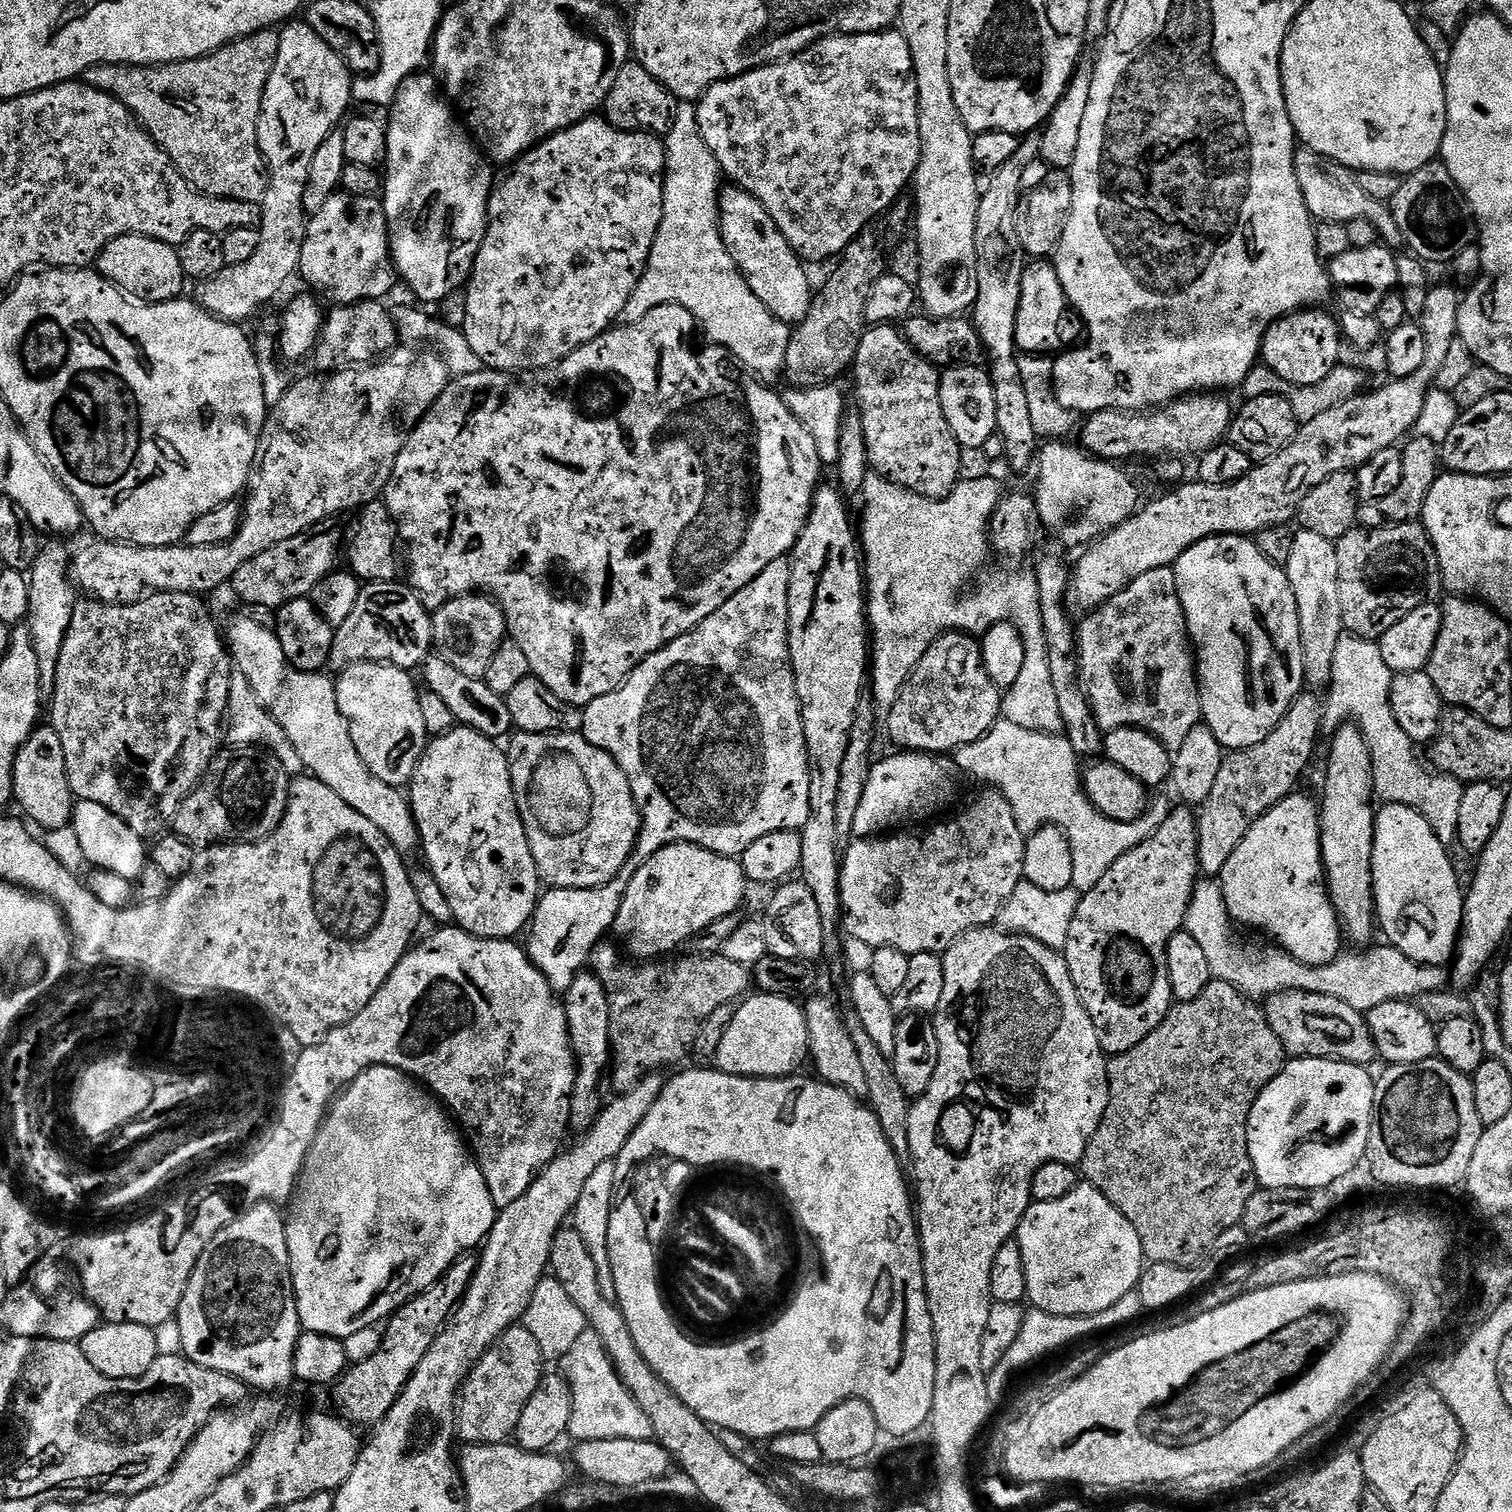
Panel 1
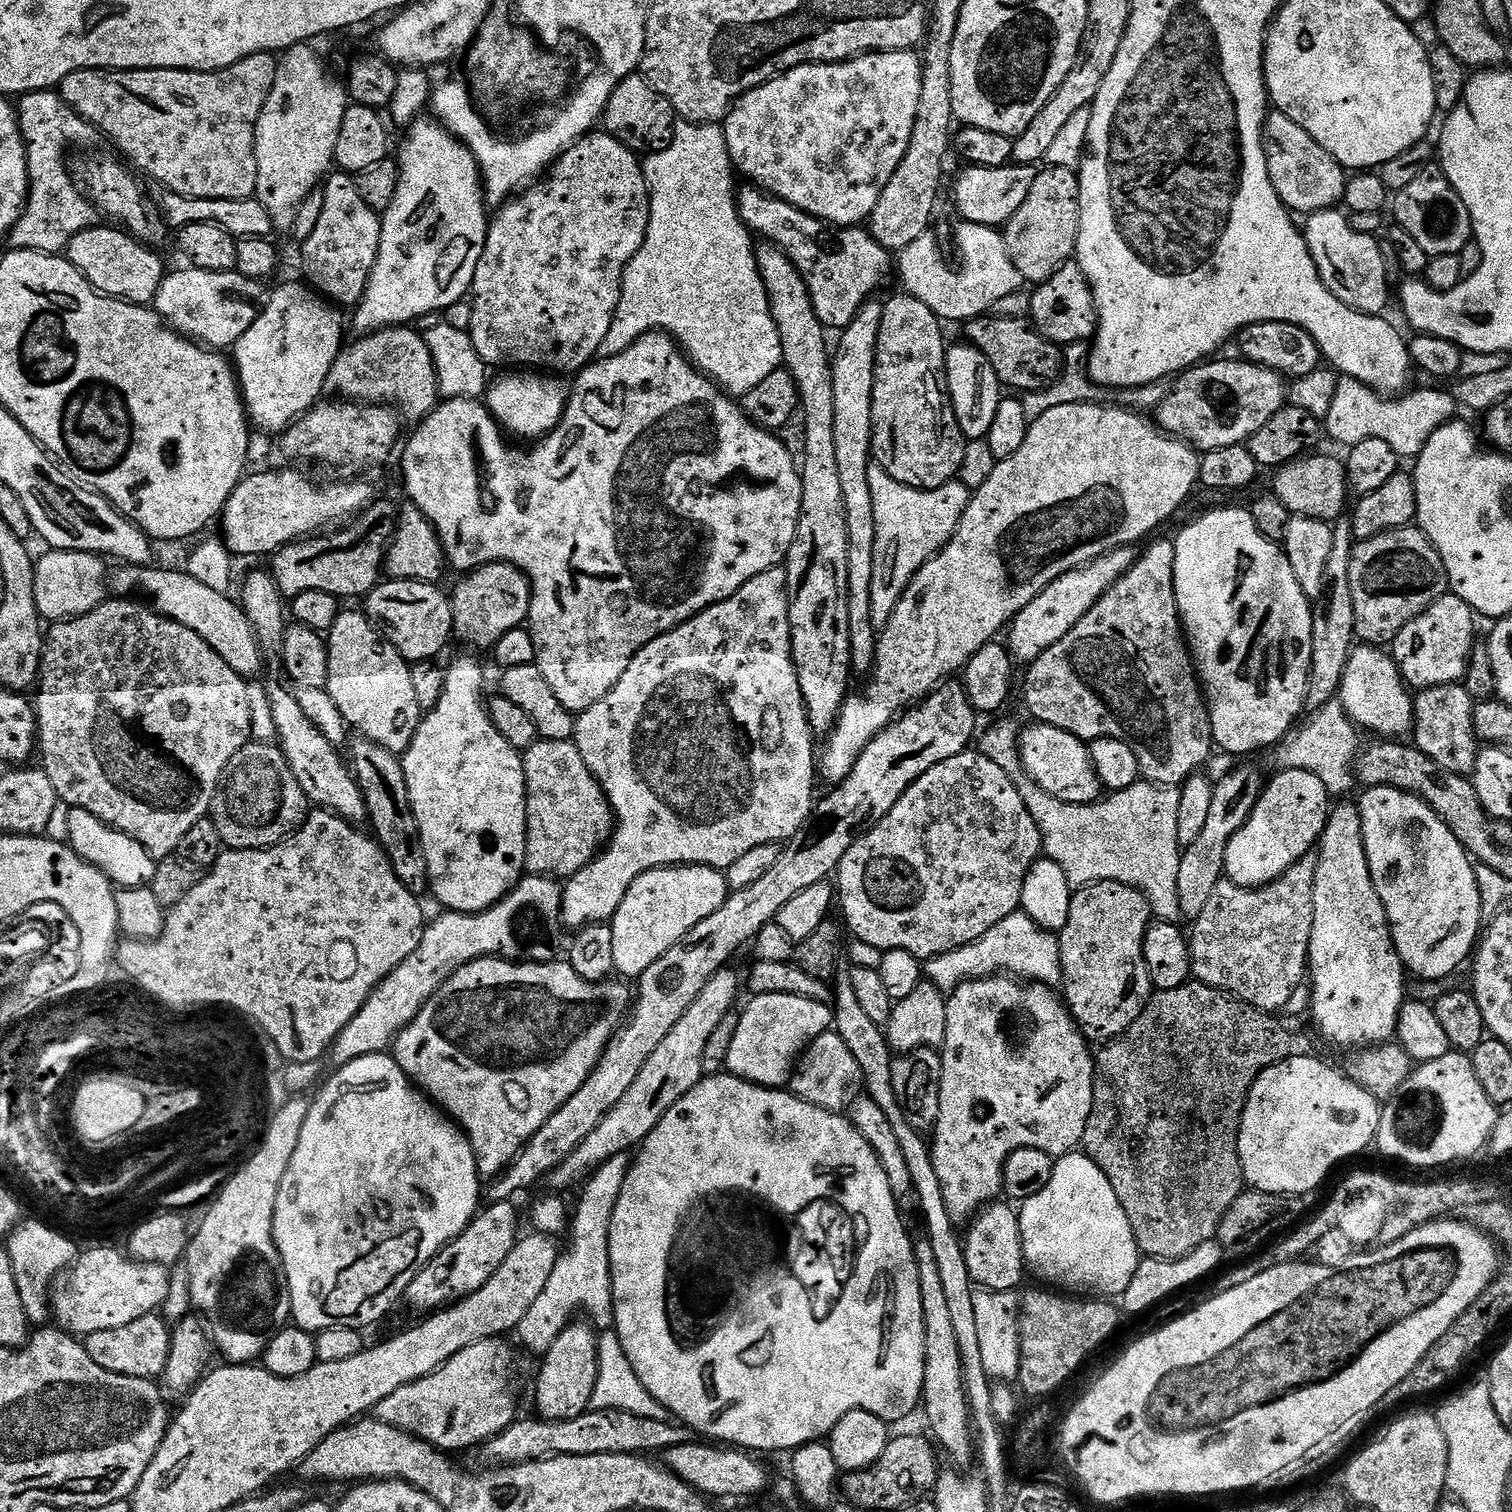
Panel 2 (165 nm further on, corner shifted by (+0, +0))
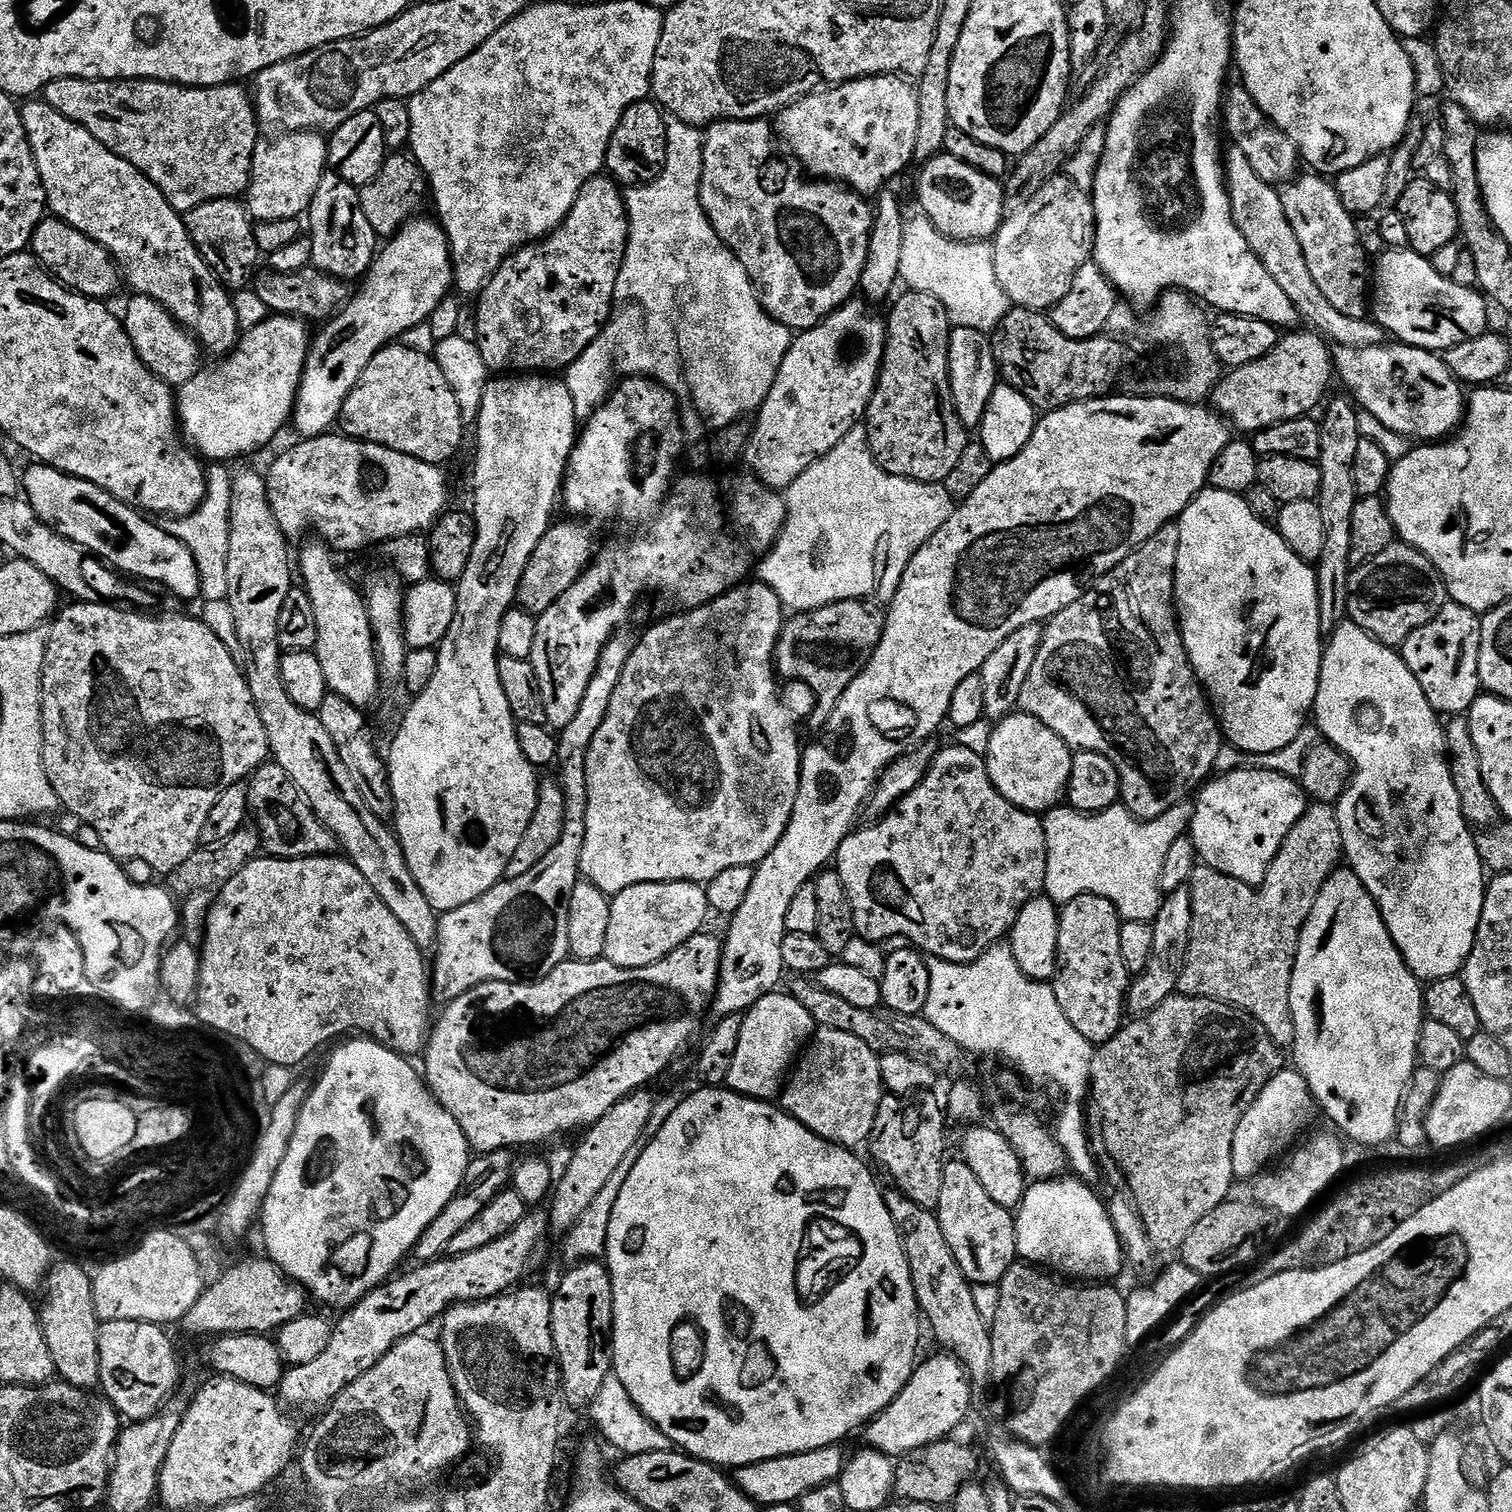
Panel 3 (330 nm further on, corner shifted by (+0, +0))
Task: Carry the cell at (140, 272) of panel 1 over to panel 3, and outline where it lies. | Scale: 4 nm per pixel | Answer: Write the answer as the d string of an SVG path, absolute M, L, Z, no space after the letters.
M45 218L34 230L30 245L31 255L35 256L45 272L60 281L66 288L88 296L92 300L107 301L107 296L122 288L122 273L116 260L94 238L86 238L82 230L74 230L66 222L55 218Z

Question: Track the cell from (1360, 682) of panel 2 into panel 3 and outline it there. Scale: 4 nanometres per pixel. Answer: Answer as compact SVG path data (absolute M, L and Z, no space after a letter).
M1345 622L1338 626L1338 630L1327 637L1322 666L1320 667L1320 681L1316 695L1314 709L1314 724L1319 729L1319 735L1327 743L1334 745L1353 766L1352 781L1341 794L1335 805L1336 821L1342 834L1342 856L1347 867L1370 890L1382 918L1386 922L1386 930L1390 930L1390 938L1398 946L1402 958L1408 963L1408 969L1416 975L1417 981L1431 982L1441 980L1447 976L1454 976L1464 971L1464 964L1470 958L1470 950L1474 950L1474 938L1478 934L1478 922L1482 918L1482 902L1486 887L1486 867L1479 856L1476 836L1468 829L1469 817L1462 814L1462 802L1458 802L1458 790L1454 787L1452 768L1448 765L1448 741L1446 728L1441 717L1432 709L1430 702L1426 702L1426 694L1422 694L1422 686L1418 686L1418 678L1410 674L1403 655L1395 647L1378 642L1366 630L1358 625Z

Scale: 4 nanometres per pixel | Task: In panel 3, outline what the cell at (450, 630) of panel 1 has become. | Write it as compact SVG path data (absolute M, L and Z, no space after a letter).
M568 518L565 524L553 523L546 530L542 542L534 550L530 562L526 566L526 574L522 574L522 582L516 591L516 599L519 607L525 612L539 618L558 598L578 582L578 578L588 569L588 565L594 559L594 547L592 548L592 532L587 528L587 523L576 518Z

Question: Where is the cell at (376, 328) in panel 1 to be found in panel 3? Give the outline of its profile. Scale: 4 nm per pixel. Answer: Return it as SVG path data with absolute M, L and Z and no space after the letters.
M403 342L383 348L362 370L362 378L344 399L339 423L344 424L343 435L353 440L398 450L441 466L455 458L466 431L458 398L454 398L454 390L450 390L450 382L446 382L435 355L414 350Z

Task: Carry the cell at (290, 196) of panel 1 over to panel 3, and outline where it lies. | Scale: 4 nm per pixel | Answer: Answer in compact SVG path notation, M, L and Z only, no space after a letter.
M133 295L131 299L128 309L122 312L122 319L142 362L147 368L151 368L159 380L173 386L185 384L194 378L198 371L196 355L202 352L201 345L190 338L189 333L176 321L176 317L170 315L154 298Z

